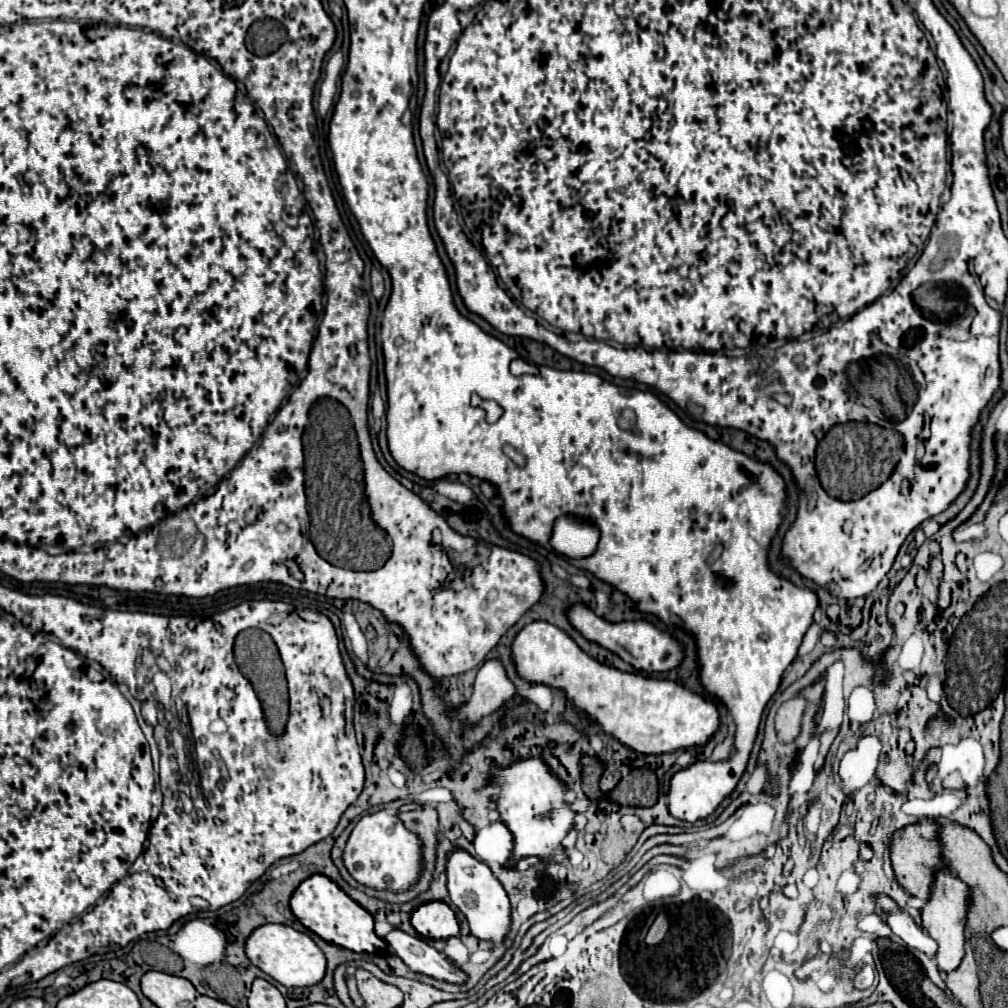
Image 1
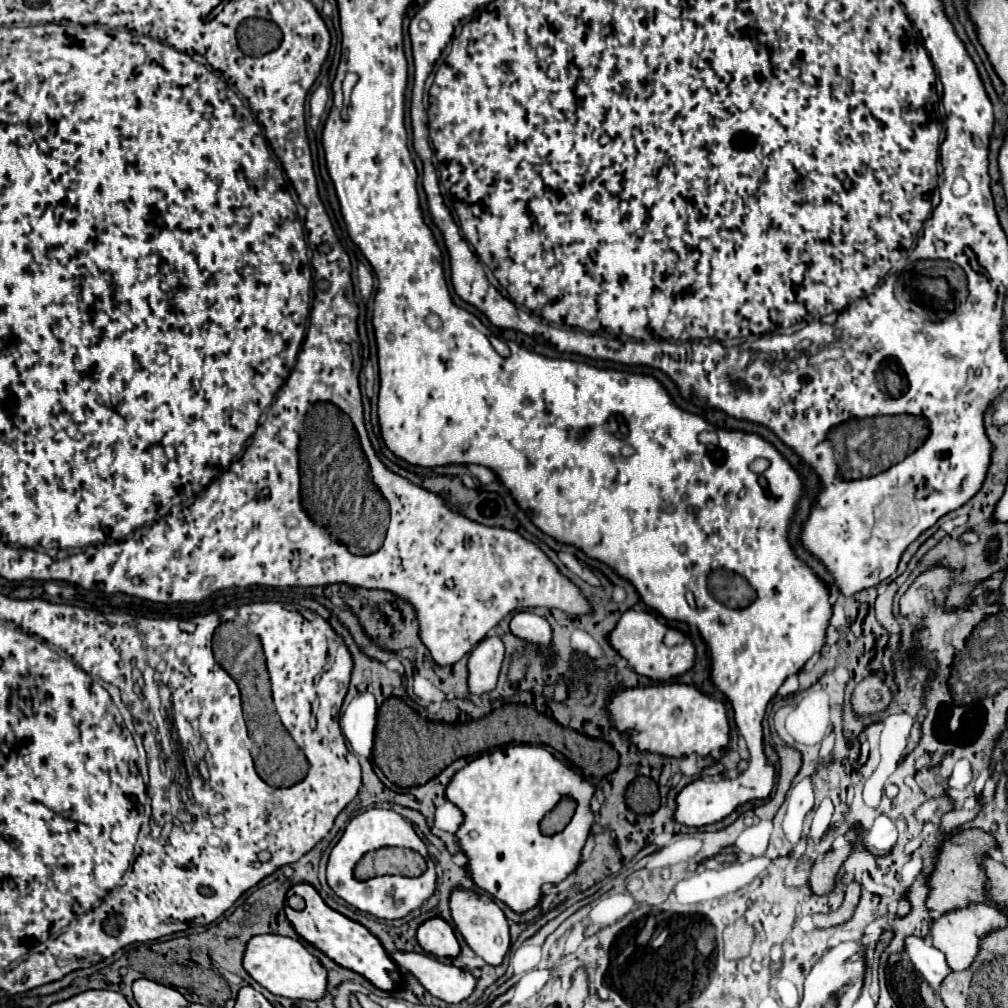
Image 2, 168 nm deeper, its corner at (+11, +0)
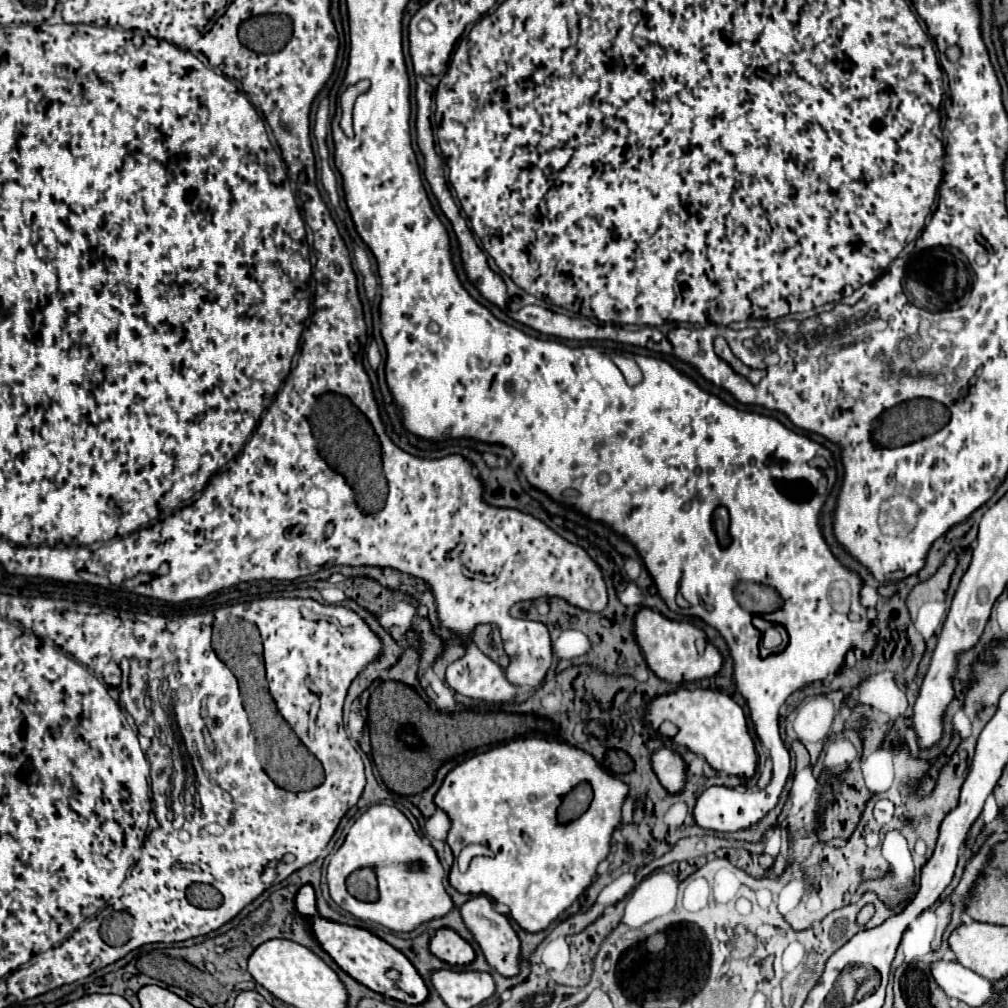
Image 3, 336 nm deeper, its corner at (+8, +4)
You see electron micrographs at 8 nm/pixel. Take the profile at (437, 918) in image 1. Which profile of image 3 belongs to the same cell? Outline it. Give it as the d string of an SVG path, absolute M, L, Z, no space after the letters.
M439 929L435 933L431 953L449 965L471 965L475 961L473 947L451 929Z

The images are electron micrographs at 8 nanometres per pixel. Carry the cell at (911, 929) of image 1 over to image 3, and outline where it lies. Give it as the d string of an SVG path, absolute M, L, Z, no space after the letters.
M937 961L933 963L933 977L939 987L951 997L953 1005L965 1003L969 1007L983 1007L995 997L991 981L965 969L957 961Z

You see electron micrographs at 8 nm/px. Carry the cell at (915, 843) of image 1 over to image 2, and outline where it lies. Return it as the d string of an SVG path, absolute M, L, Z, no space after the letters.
M962 829L940 843L934 871L926 883L930 889L926 907L936 913L948 913L952 909L968 905L970 901L992 905L984 895L984 873L980 871L980 857L992 847L996 847L996 841L982 829Z

